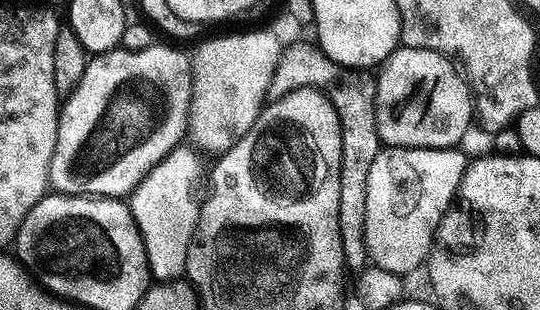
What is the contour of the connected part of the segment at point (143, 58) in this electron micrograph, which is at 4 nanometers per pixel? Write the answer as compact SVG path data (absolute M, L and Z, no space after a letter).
M155 45L143 51L115 49L95 54L86 64L84 77L61 100L49 186L59 195L129 196L144 176L183 142L190 121L193 84L191 56L174 47Z

